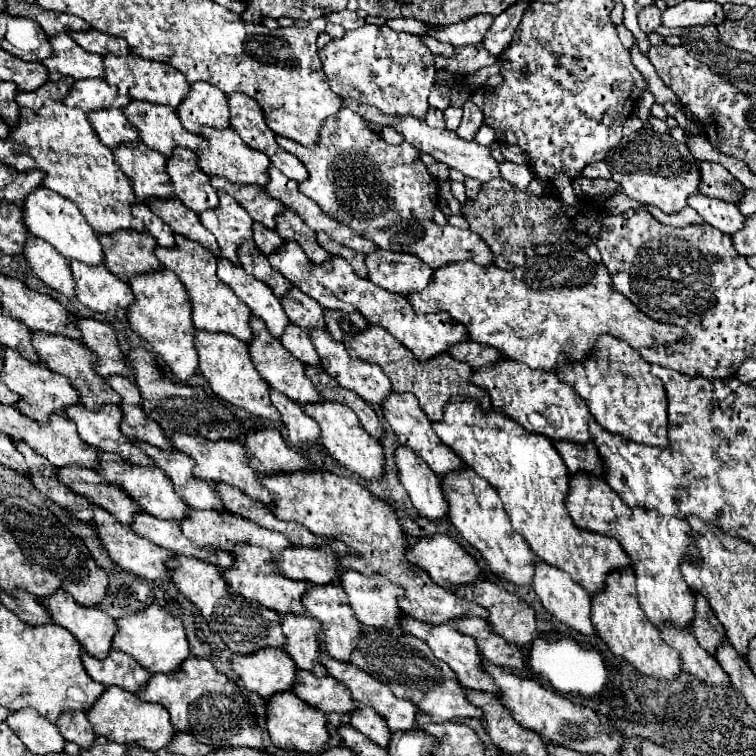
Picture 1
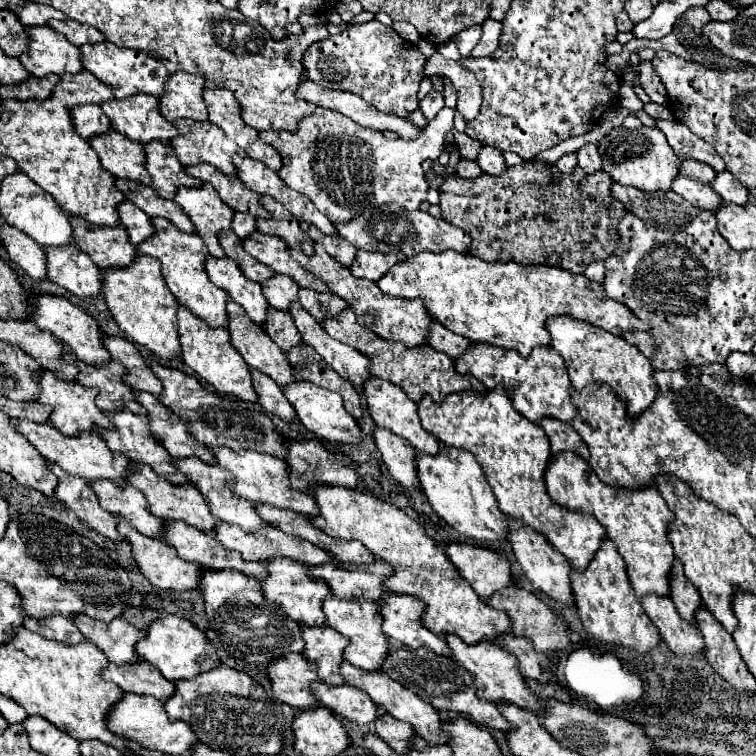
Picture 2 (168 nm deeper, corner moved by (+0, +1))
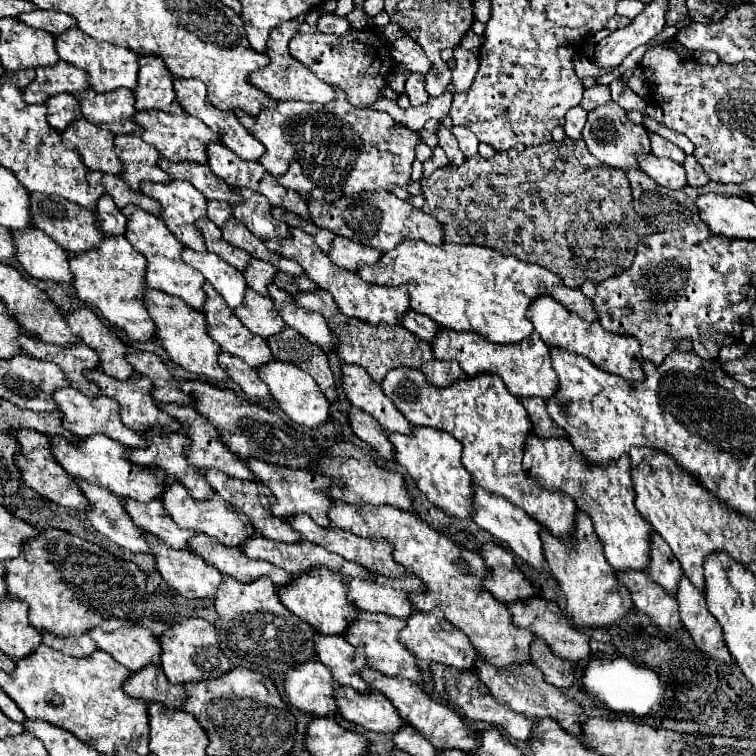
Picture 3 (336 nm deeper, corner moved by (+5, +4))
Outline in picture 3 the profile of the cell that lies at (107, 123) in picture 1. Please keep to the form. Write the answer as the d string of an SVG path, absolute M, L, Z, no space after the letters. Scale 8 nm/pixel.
M71 94L51 96L45 102L45 106L47 106L47 122L55 130L67 128L67 124L71 124L71 120L81 118L79 116L79 102Z

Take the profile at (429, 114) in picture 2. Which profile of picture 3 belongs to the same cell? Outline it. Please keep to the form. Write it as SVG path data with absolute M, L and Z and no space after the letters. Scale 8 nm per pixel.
M411 72L405 82L405 94L411 100L411 106L423 106L429 98L429 94L425 90L425 76L419 72Z

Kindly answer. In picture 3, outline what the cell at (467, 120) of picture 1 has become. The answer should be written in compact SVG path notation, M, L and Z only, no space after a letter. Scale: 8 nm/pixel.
M461 48L457 51L456 66L453 68L453 85L456 92L467 92L467 88L471 86L475 74L479 67L477 54L473 54L471 50Z

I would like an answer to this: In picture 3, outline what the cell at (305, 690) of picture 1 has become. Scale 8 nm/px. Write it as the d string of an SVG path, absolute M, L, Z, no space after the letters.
M339 686L335 690L335 700L339 704L341 716L353 724L363 726L365 730L395 734L401 726L407 724L397 714L391 700L381 692L373 690L369 694L359 694L353 688Z

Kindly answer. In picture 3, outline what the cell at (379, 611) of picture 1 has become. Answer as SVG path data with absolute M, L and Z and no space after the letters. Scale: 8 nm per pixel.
M415 610L415 616L407 620L407 628L401 632L401 640L423 662L437 662L443 666L453 666L459 672L469 672L469 670L473 672L477 668L475 666L477 650L471 646L469 638L461 630L447 624L447 620L443 618L443 612L439 610L433 610L433 612Z

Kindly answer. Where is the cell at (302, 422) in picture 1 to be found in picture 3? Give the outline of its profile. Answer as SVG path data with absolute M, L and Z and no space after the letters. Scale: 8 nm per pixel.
M219 352L219 366L225 368L225 372L229 374L229 378L241 386L241 390L247 394L247 398L251 400L271 400L269 388L267 384L263 384L263 380L259 378L257 370L251 368L249 364L245 364L243 360L227 354L227 352Z

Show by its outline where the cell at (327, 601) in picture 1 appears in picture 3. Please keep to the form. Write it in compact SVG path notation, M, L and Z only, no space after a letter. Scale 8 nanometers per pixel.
M361 612L357 616L357 620L347 628L345 638L357 650L363 648L363 652L367 654L367 664L371 668L375 668L377 672L387 674L387 676L403 676L403 678L413 680L415 684L421 684L423 682L423 670L419 668L417 658L407 650L407 646L399 638L403 628L405 628L405 620L395 620L389 616L377 616L371 612Z

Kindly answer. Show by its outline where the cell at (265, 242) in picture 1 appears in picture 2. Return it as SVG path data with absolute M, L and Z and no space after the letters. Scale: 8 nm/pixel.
M236 213L234 221L232 221L232 231L240 237L240 239L248 239L256 229L256 217L252 215L244 215L244 213Z

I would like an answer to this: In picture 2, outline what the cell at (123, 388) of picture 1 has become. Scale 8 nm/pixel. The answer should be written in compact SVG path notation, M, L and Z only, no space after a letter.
M136 391L134 399L148 411L152 437L170 453L174 459L186 459L186 457L198 457L204 463L216 463L212 459L212 451L206 449L202 443L198 443L184 427L184 423L168 411L154 395Z

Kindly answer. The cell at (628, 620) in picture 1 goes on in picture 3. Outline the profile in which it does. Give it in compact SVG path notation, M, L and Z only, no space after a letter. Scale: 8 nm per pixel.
M577 510L575 514L573 548L571 544L557 540L557 536L547 532L545 528L541 528L541 540L543 540L543 556L549 564L549 570L567 596L567 614L573 618L577 626L611 626L617 624L617 620L631 610L633 600L627 588L617 580L615 570L607 564L603 548L599 546L599 538L593 532L591 518L585 512Z

